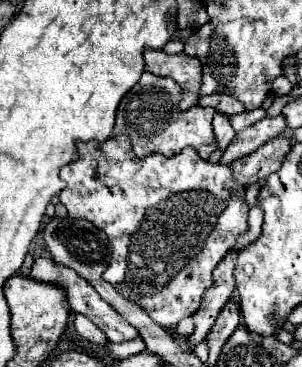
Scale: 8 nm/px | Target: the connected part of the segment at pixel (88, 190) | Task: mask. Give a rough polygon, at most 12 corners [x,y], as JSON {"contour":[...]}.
{"contour":[[78,141],[60,203],[166,331],[248,231],[246,185],[188,147]]}

